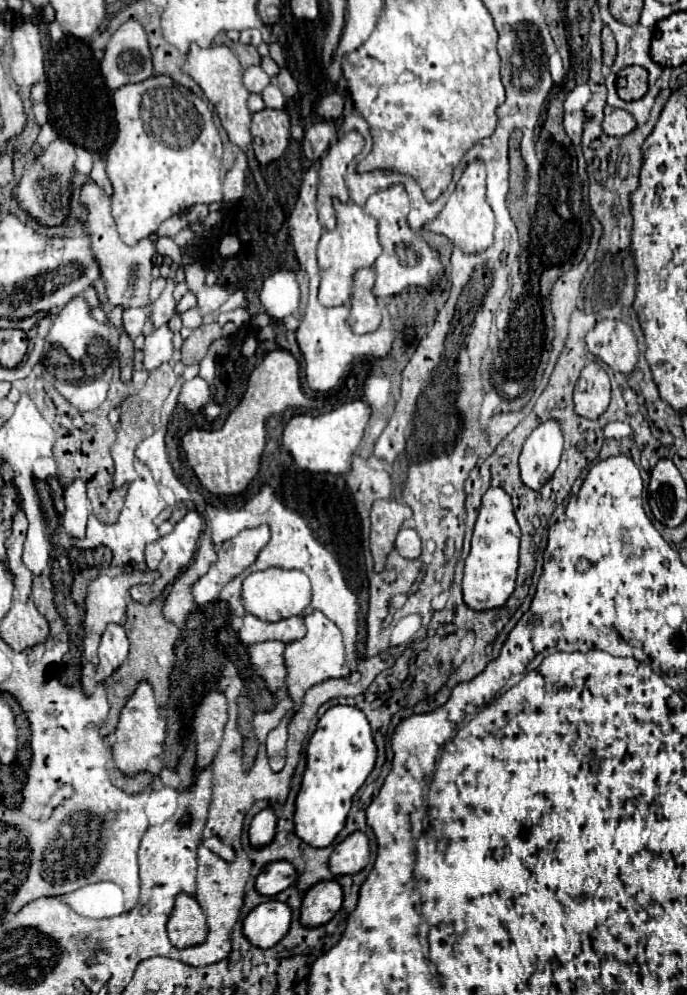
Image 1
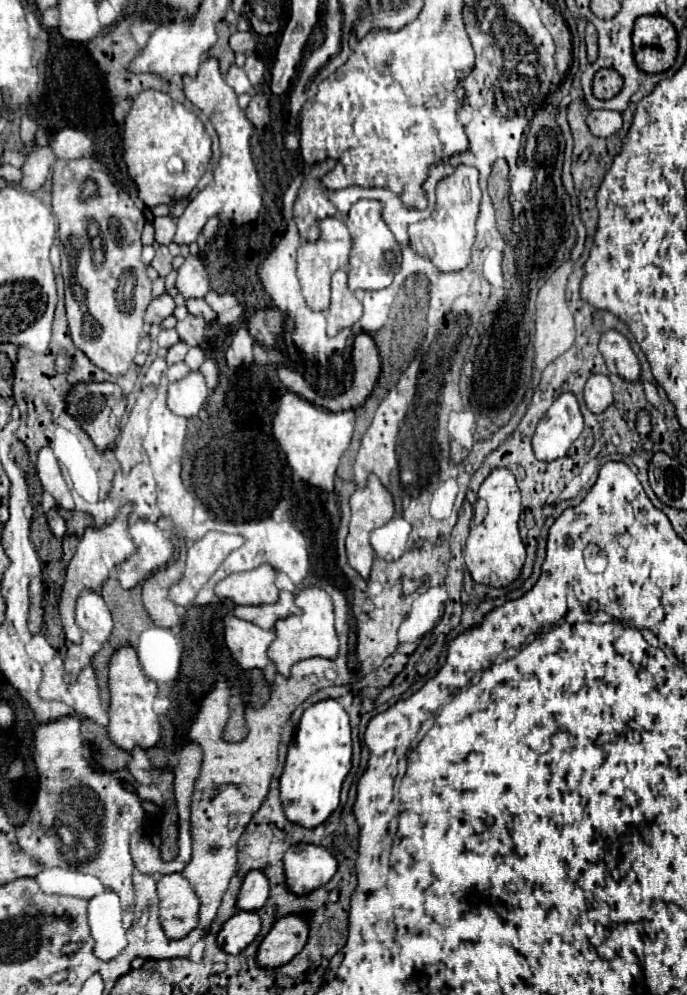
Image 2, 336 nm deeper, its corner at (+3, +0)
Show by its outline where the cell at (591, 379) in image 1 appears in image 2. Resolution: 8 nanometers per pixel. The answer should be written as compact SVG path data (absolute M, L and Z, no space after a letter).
M592 375L584 387L584 401L592 413L602 413L612 405L612 383L606 375Z

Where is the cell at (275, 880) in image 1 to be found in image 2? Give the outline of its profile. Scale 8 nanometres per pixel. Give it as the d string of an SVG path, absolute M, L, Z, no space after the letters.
M250 871L240 887L236 907L240 911L258 911L268 899L268 879L260 871Z

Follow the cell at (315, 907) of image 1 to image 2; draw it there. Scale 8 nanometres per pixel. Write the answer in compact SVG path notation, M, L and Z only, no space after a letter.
M298 915L282 917L274 923L272 931L264 937L256 953L256 965L262 969L276 969L286 965L308 939L308 921Z

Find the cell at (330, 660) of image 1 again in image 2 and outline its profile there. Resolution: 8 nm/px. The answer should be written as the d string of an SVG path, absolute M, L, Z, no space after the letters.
M312 585L302 589L296 595L294 603L300 607L300 613L276 621L274 625L276 641L268 649L268 657L278 667L278 673L284 677L288 677L290 667L302 659L308 659L308 657L334 659L338 655L338 635L334 631L334 611L332 611L330 595L324 589Z

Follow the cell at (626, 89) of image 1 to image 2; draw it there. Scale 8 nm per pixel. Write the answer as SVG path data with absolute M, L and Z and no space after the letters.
M600 69L592 79L596 99L612 99L622 89L622 77L614 69Z

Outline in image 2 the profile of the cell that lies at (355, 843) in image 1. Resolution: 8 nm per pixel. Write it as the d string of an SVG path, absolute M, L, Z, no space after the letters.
M294 845L284 853L284 877L294 895L308 895L328 883L338 871L338 861L318 845Z

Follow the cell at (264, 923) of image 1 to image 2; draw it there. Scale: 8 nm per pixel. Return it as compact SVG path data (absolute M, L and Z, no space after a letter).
M238 911L222 925L216 943L220 945L222 951L236 955L254 941L258 931L260 931L260 917L256 913Z

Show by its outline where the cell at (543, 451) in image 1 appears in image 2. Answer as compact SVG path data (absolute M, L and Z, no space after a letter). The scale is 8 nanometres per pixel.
M562 393L552 407L546 411L546 415L540 419L536 433L532 437L532 447L534 447L534 455L540 461L554 461L560 459L568 453L570 445L578 439L578 435L582 433L584 421L582 421L582 413L580 413L580 405L574 393Z

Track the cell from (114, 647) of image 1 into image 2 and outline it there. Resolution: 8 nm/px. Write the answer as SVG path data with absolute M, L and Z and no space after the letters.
M84 589L80 593L76 601L76 623L84 633L78 649L92 659L112 631L110 609L98 591Z

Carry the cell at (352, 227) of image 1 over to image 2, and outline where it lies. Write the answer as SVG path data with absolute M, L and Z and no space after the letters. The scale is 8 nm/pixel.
M326 217L318 221L320 235L318 241L304 241L300 237L300 249L298 249L298 279L302 285L302 295L312 311L324 311L330 305L330 277L336 269L344 267L350 257L352 249L352 237L348 233L348 227L342 219Z

